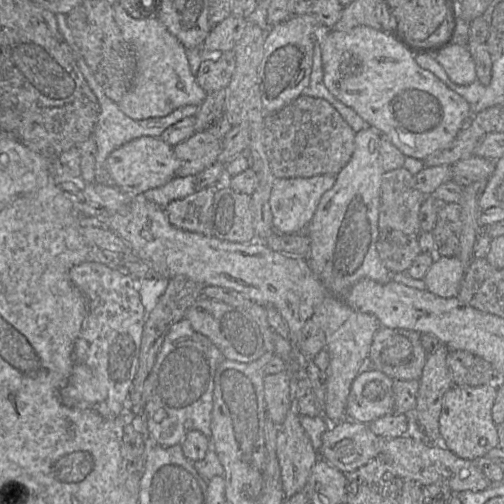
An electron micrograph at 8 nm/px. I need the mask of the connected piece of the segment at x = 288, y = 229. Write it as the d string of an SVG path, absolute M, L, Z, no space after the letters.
M322 174L310 178L276 178L270 196L275 231L281 234L296 234L304 226L309 226L323 194L336 181L334 174Z

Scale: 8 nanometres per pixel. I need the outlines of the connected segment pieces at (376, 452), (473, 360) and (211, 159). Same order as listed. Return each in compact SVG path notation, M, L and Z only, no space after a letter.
M345 419L331 424L323 433L320 458L344 474L350 474L381 456L384 440L373 433L368 424Z
M449 350L446 363L453 385L481 386L492 383L494 368L475 354L464 350Z
M208 131L196 132L186 141L173 147L179 160L176 177L197 176L215 164L222 150L222 140Z

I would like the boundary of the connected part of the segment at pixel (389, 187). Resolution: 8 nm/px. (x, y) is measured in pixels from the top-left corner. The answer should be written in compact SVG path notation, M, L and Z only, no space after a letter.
M406 168L385 171L380 188L379 231L399 230L418 236L420 207L426 197L418 189L415 175Z

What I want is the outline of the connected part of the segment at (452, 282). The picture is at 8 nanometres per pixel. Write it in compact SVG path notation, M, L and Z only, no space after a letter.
M436 256L424 277L426 289L440 297L457 297L464 273L459 256Z

